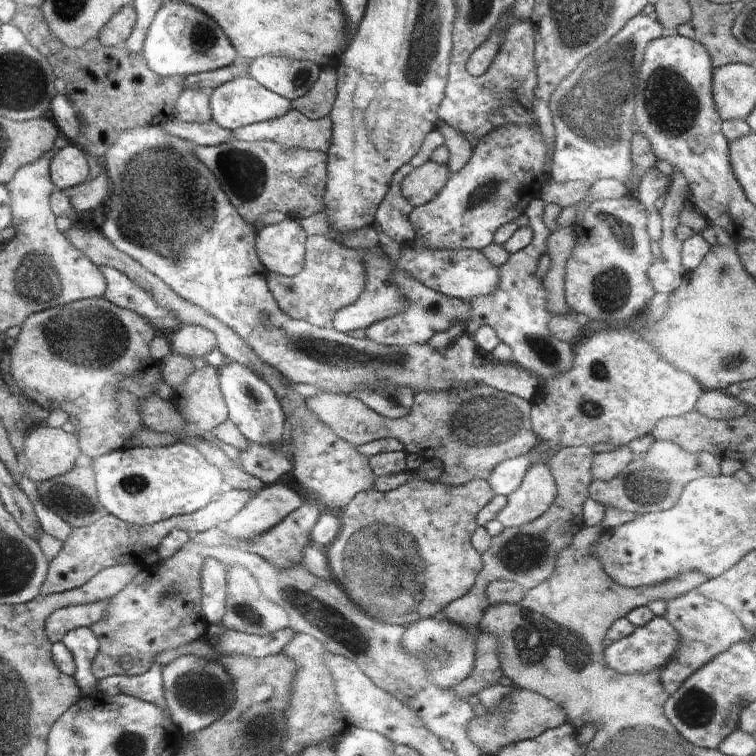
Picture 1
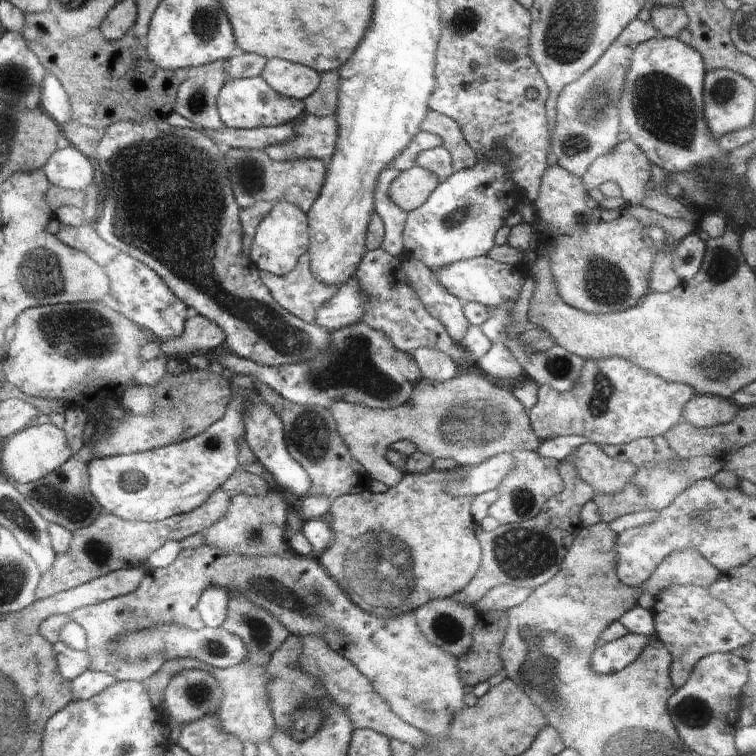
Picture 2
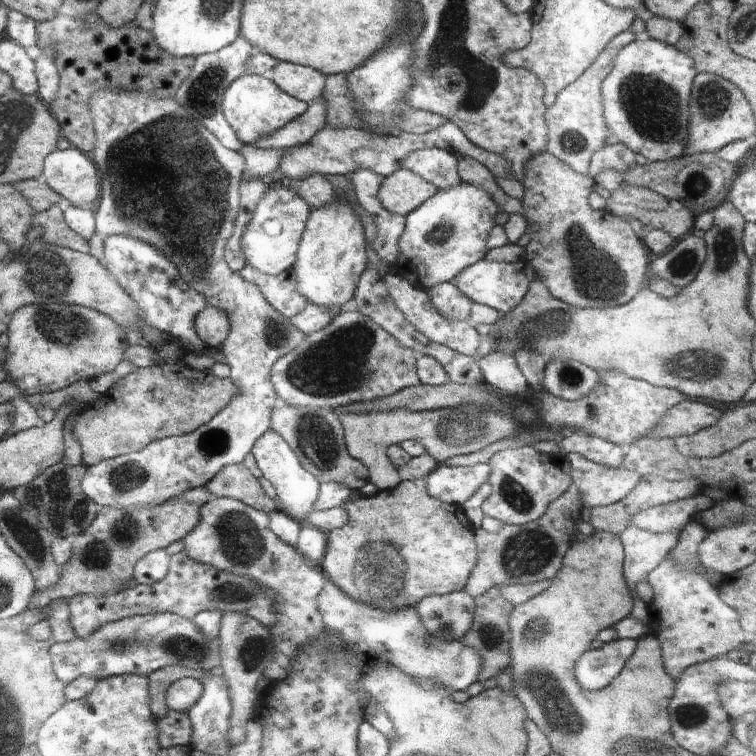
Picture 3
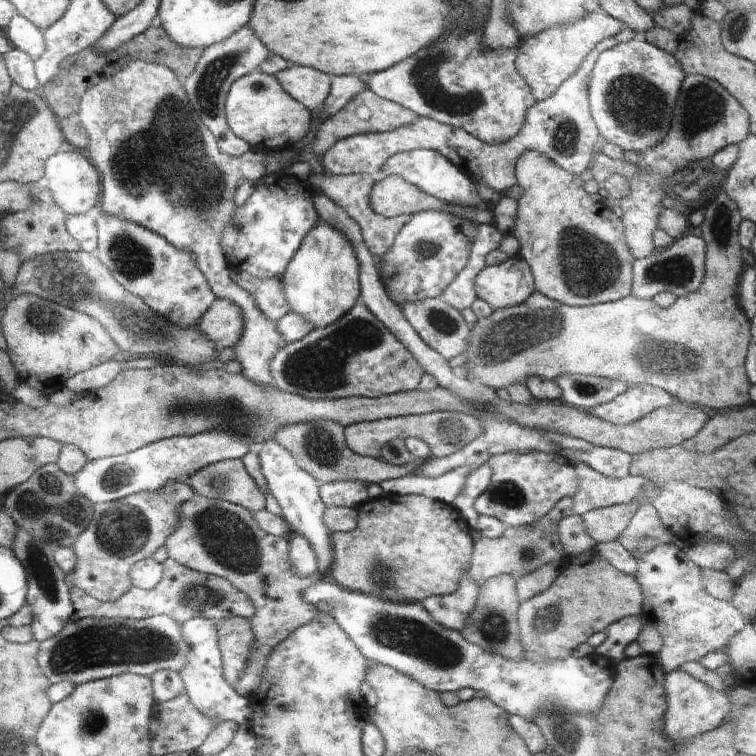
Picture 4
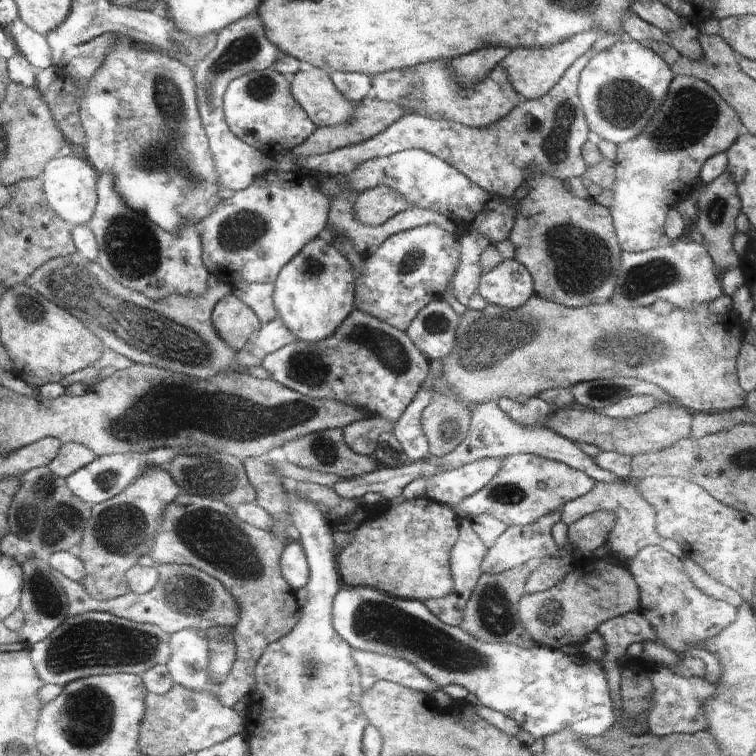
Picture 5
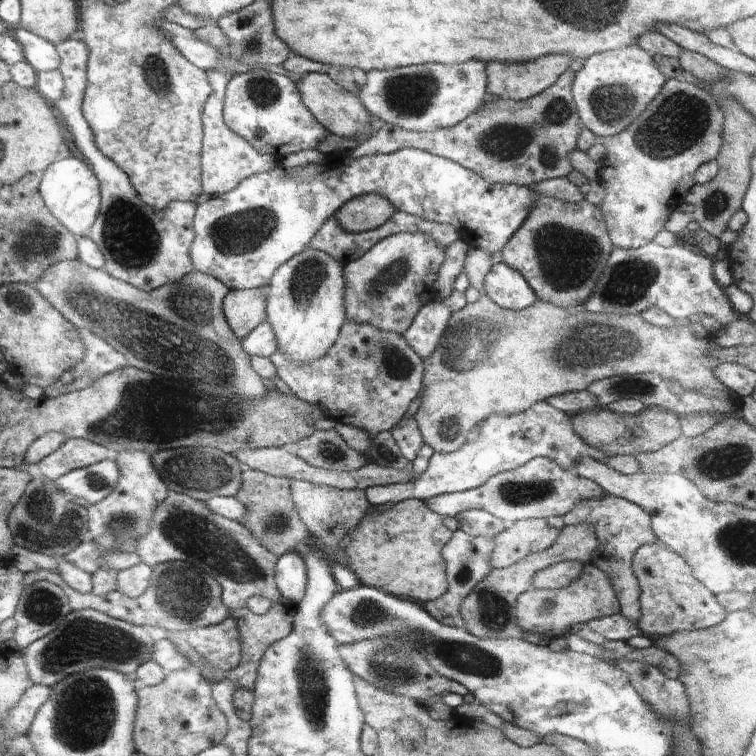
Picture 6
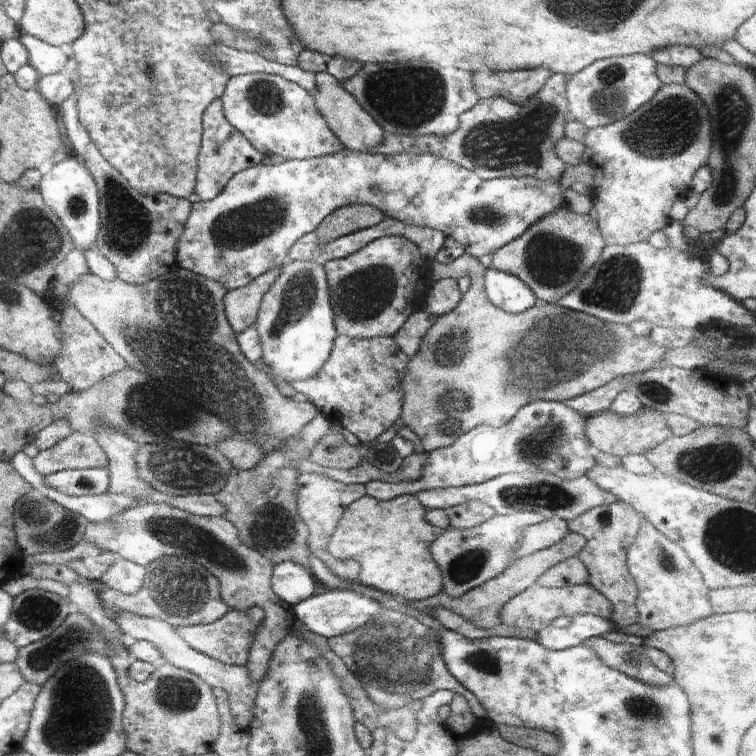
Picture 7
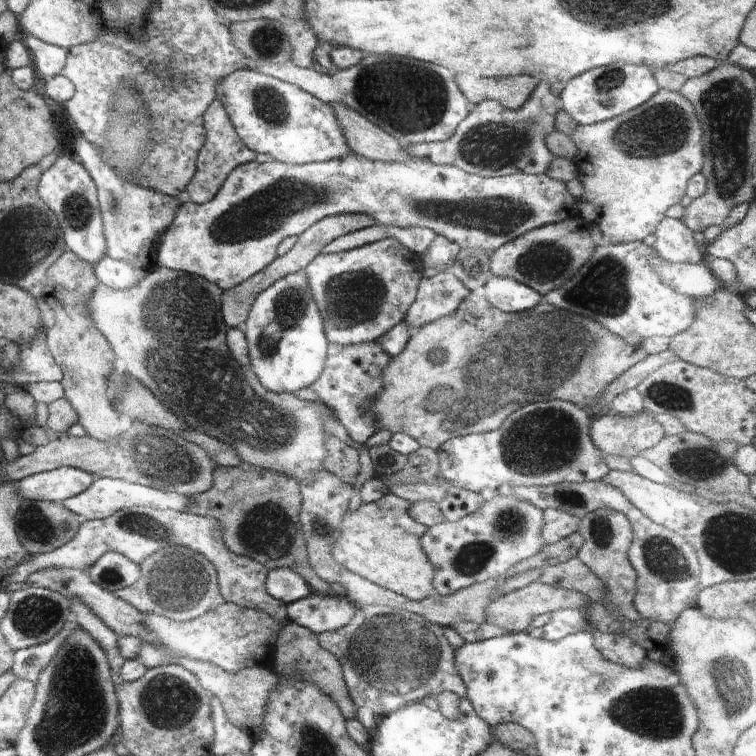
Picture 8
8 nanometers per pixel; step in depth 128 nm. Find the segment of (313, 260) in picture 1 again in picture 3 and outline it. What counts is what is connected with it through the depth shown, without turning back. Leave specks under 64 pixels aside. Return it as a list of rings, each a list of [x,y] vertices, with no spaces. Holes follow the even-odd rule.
[[[248,264],[238,271],[238,276],[256,284],[266,298],[266,302],[288,319],[294,318],[310,303],[306,296],[300,294],[296,274],[292,269],[278,276],[272,276],[261,273]]]

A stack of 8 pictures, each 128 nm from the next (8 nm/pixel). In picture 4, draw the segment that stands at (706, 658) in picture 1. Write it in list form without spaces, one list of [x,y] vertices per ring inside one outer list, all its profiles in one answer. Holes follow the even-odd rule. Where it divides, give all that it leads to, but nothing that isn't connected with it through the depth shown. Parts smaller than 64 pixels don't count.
[[[672,544],[656,546],[636,558],[636,568],[636,583],[644,588],[644,618],[648,618],[648,622],[652,622],[652,626],[656,627],[664,644],[660,652],[662,670],[677,671],[678,664],[682,664],[678,660],[696,662],[716,650],[724,652],[728,640],[742,632],[747,625],[744,615],[730,601],[712,598],[712,595],[704,590],[704,570],[686,558],[680,548]],[[668,658],[674,660],[674,664],[668,662]]]

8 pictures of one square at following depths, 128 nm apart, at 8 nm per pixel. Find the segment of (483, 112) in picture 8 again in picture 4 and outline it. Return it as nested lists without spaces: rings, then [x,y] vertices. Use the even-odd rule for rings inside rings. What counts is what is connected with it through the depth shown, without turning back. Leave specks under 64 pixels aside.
[[[608,38],[600,42],[580,64],[576,74],[564,80],[564,84],[558,86],[558,90],[542,100],[536,102],[532,108],[524,114],[522,128],[508,140],[500,144],[486,144],[476,136],[468,134],[462,128],[438,122],[437,120],[420,117],[410,126],[396,128],[392,132],[356,134],[344,140],[338,140],[330,150],[322,154],[319,168],[335,175],[370,174],[375,175],[382,170],[384,162],[401,152],[408,152],[416,149],[430,149],[440,152],[444,158],[448,158],[458,170],[463,171],[471,180],[482,180],[488,188],[500,195],[508,194],[510,188],[517,184],[516,165],[518,158],[528,150],[536,150],[546,154],[552,162],[556,162],[560,168],[580,176],[592,162],[594,145],[597,142],[600,132],[596,122],[590,116],[588,108],[588,82],[590,72],[594,68],[596,58],[602,50],[608,50],[616,46],[614,38]]]

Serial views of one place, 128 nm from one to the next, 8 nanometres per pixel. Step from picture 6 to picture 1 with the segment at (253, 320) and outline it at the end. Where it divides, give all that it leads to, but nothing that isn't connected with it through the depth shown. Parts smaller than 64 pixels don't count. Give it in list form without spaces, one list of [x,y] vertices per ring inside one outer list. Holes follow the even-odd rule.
[[[181,324],[167,338],[170,348],[184,356],[205,356],[217,347],[216,336],[196,324]]]

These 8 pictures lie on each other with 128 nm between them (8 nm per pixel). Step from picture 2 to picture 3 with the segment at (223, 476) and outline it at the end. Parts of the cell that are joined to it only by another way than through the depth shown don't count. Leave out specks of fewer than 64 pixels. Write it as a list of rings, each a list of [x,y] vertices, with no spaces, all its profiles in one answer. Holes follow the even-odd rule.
[[[111,88],[108,90],[100,90],[100,92],[96,92],[93,96],[92,116],[94,118],[94,130],[96,130],[96,146],[93,150],[94,162],[96,162],[96,166],[98,166],[98,170],[100,170],[100,176],[102,176],[102,184],[100,184],[100,186],[102,186],[102,188],[100,188],[100,206],[98,206],[98,212],[96,212],[96,230],[100,232],[99,236],[103,239],[114,236],[114,234],[118,234],[118,236],[130,236],[130,238],[136,238],[136,240],[140,240],[140,242],[150,242],[150,244],[154,244],[156,248],[164,250],[165,255],[172,256],[170,260],[176,264],[176,268],[178,268],[178,272],[182,274],[182,278],[184,278],[190,286],[195,286],[200,294],[204,294],[206,304],[224,310],[226,316],[228,316],[228,320],[230,320],[230,332],[226,338],[226,342],[224,342],[220,350],[226,363],[230,365],[230,380],[238,386],[238,394],[232,398],[232,402],[230,402],[226,408],[223,408],[220,413],[216,414],[210,422],[206,422],[206,424],[199,426],[190,434],[172,436],[172,438],[164,438],[164,440],[154,440],[154,442],[148,444],[142,452],[126,454],[126,466],[124,466],[124,456],[112,458],[112,460],[110,460],[110,486],[112,486],[112,488],[108,488],[108,460],[90,466],[90,468],[86,470],[82,482],[80,482],[80,486],[84,486],[84,494],[88,494],[88,498],[92,498],[92,500],[94,500],[96,504],[100,504],[100,506],[116,506],[116,508],[118,508],[118,506],[144,506],[144,508],[154,508],[154,506],[160,506],[162,502],[166,502],[166,500],[170,500],[170,498],[176,498],[176,496],[180,498],[184,496],[184,492],[194,490],[194,488],[205,487],[206,484],[210,484],[210,480],[212,480],[226,464],[240,464],[243,462],[246,456],[248,456],[248,453],[250,453],[250,450],[252,450],[254,442],[256,442],[264,432],[268,432],[271,428],[270,414],[272,414],[272,410],[274,410],[274,403],[276,402],[276,398],[278,398],[278,394],[274,392],[274,388],[272,388],[272,384],[270,384],[270,370],[276,360],[281,356],[288,354],[288,352],[294,350],[294,348],[298,348],[298,346],[304,342],[306,334],[300,332],[298,328],[294,328],[294,326],[290,324],[288,318],[276,312],[276,310],[266,302],[266,298],[264,298],[260,288],[258,288],[256,284],[252,284],[252,282],[240,278],[238,272],[233,271],[225,260],[224,254],[226,244],[233,235],[236,217],[240,210],[238,186],[242,174],[246,169],[242,155],[238,151],[227,149],[207,128],[204,128],[200,122],[194,121],[188,114],[188,111],[176,102],[174,96],[162,96],[162,98],[158,98],[158,96],[154,94],[154,90],[152,90],[152,92],[144,92],[144,90],[132,90],[132,92],[122,92],[122,90],[120,90],[120,92],[114,92]]]

